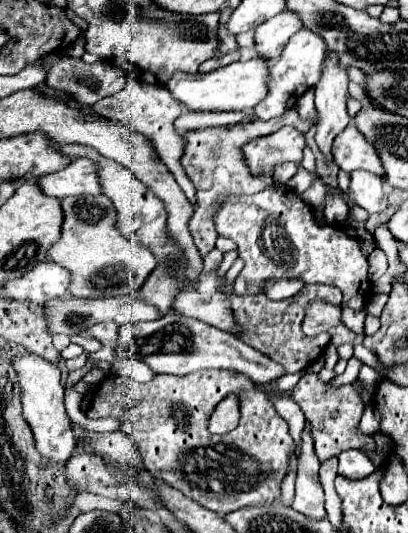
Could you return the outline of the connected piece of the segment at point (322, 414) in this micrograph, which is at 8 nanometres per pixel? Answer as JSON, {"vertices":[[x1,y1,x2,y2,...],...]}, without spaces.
{"vertices":[[305,374,297,386,289,392,289,396,301,406,305,412,305,418,309,418,313,426,313,440,319,460,327,460,331,456,339,456,345,450,351,448,363,448,367,452,373,452,373,444,355,444,355,428,363,416,365,402,355,392,353,386,339,386,339,388,325,388,325,384,318,378,317,374]]}

